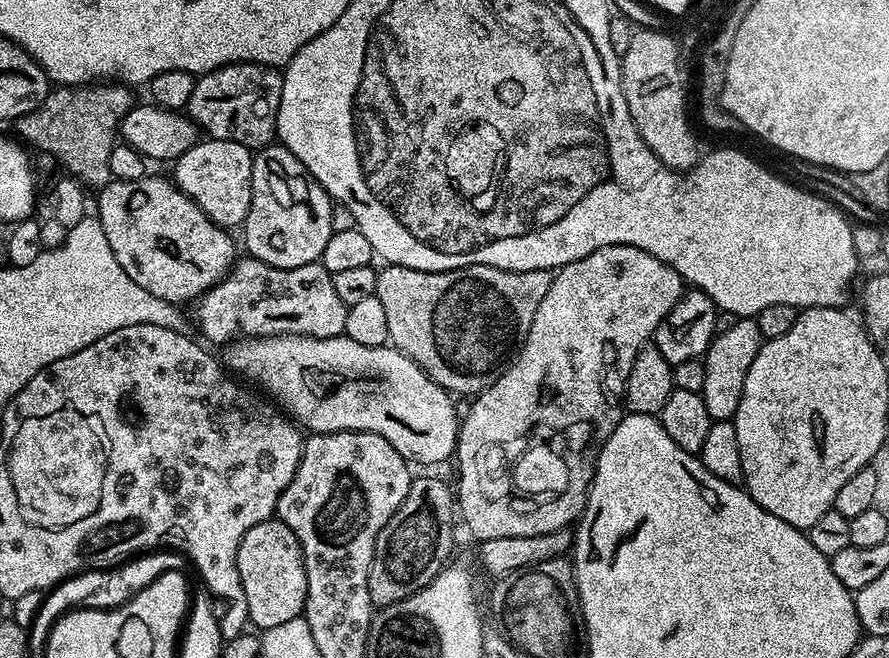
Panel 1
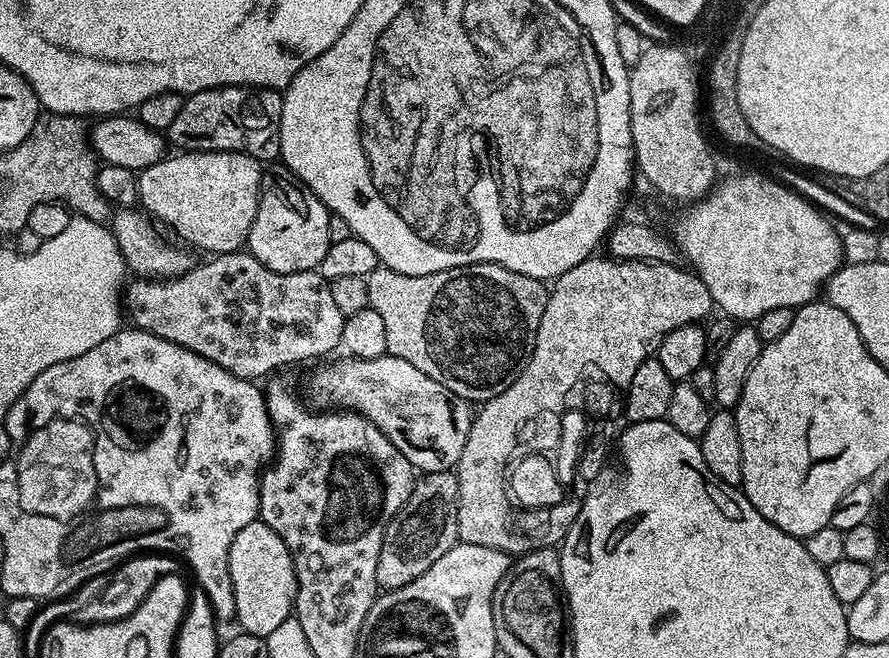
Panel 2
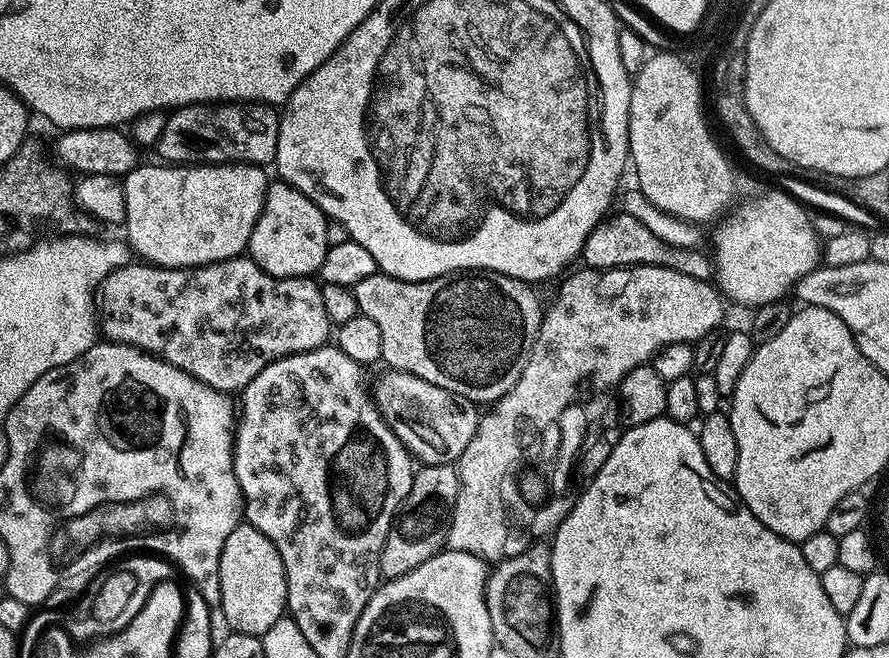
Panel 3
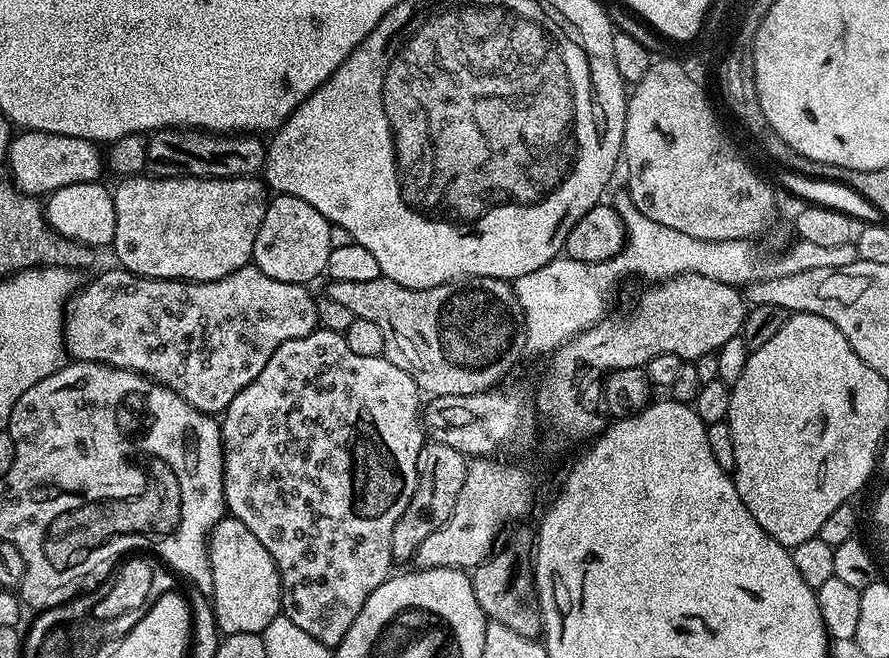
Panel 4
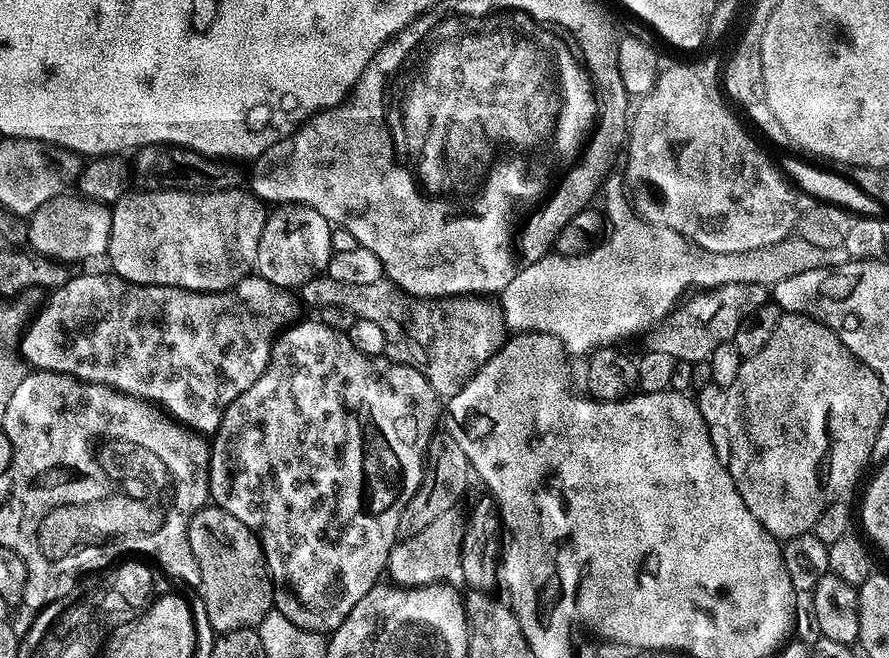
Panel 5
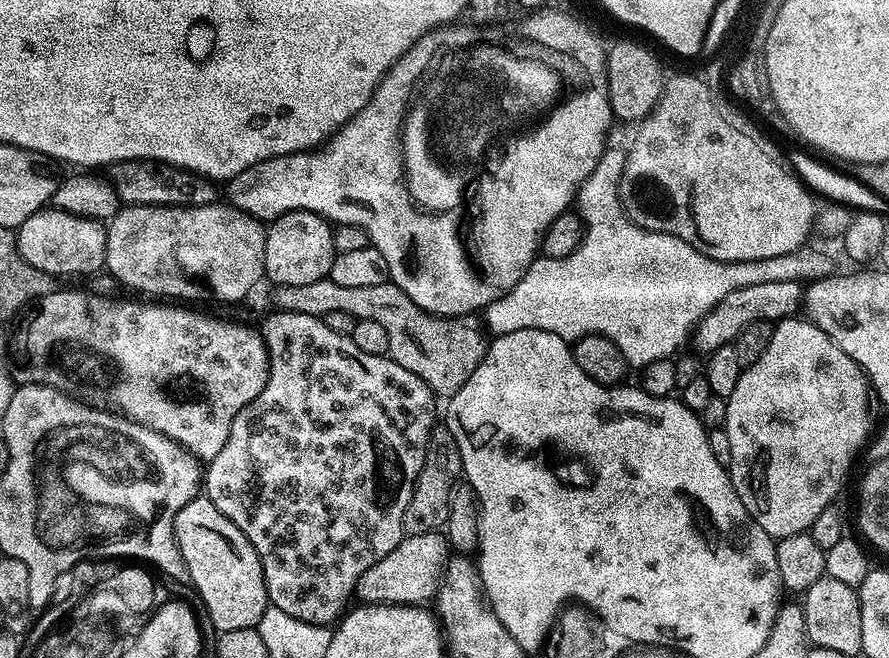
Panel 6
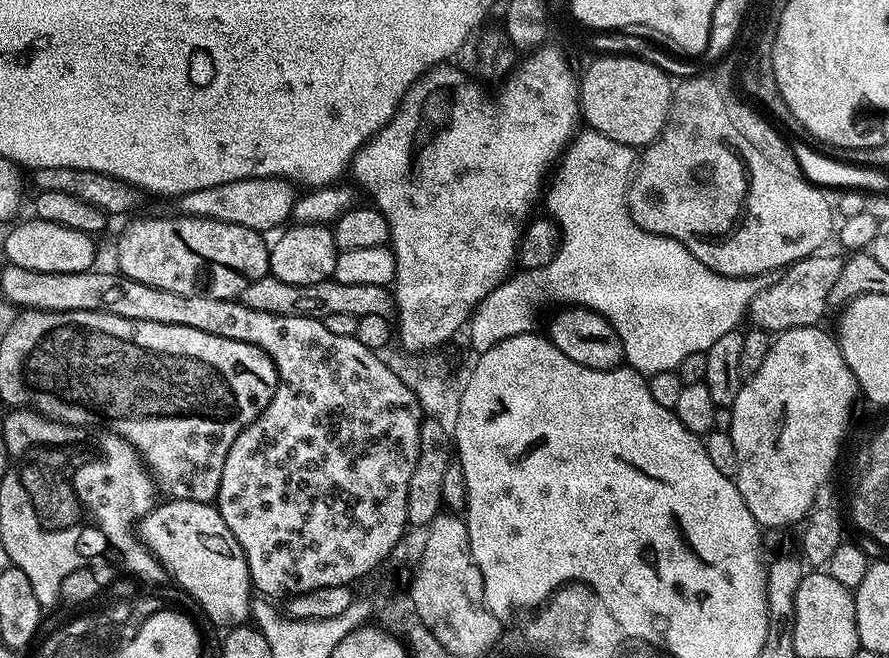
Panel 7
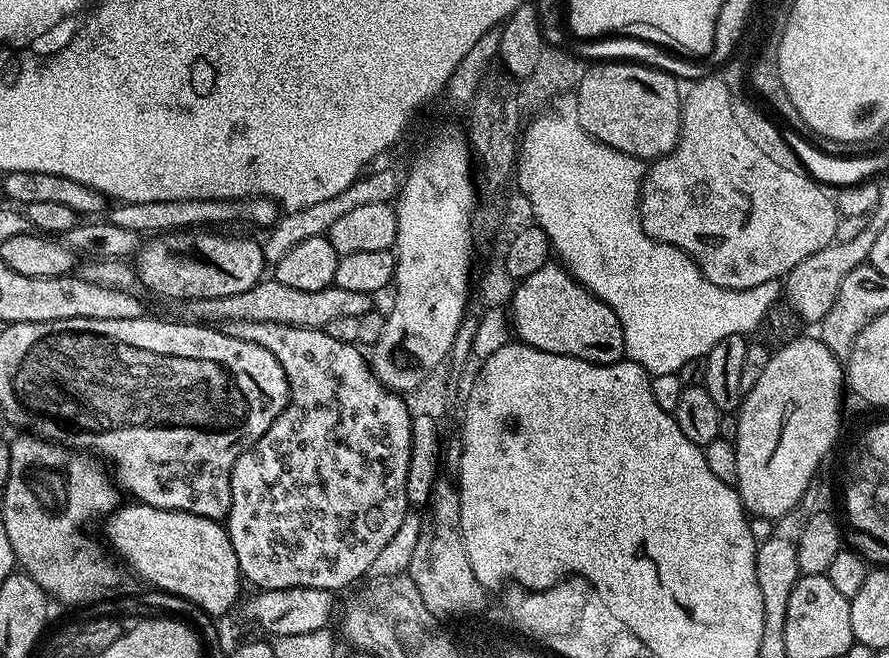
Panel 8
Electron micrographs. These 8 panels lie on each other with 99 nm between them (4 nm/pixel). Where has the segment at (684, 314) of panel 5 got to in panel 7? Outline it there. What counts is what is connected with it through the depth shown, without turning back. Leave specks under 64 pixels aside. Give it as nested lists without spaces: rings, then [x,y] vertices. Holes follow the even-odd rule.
[[[824,255],[807,256],[797,264],[791,265],[773,284],[766,286],[766,290],[762,290],[758,298],[754,298],[750,309],[751,323],[769,334],[779,334],[791,328],[811,328],[819,325],[824,311],[829,311],[830,290],[834,290],[834,281],[844,265],[841,257]]]

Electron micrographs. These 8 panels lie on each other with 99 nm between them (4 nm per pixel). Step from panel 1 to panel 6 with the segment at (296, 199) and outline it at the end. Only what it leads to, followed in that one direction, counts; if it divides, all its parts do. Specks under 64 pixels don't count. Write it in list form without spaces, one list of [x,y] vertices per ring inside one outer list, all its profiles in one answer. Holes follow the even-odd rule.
[[[287,212],[271,221],[267,225],[264,237],[266,238],[266,250],[264,251],[264,276],[272,279],[273,285],[301,286],[310,282],[318,282],[325,279],[330,266],[336,257],[336,247],[332,237],[334,228],[324,217],[313,212]]]

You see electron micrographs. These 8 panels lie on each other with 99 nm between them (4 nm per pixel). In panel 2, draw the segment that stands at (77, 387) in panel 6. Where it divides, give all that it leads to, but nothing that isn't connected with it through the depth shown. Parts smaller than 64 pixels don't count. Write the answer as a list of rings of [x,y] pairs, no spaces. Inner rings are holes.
[[[241,250],[239,252],[221,252],[219,254],[213,255],[211,258],[205,259],[208,260],[205,264],[197,263],[195,266],[190,269],[188,272],[184,272],[181,276],[174,276],[171,278],[132,278],[127,281],[126,291],[123,293],[122,300],[126,305],[126,312],[132,315],[131,323],[135,325],[135,327],[142,329],[144,332],[149,332],[150,334],[154,334],[158,338],[164,338],[166,342],[172,342],[177,344],[178,346],[182,346],[186,350],[190,350],[194,354],[198,354],[202,358],[206,358],[210,362],[214,362],[218,366],[222,368],[222,370],[226,370],[230,374],[234,374],[238,378],[242,378],[243,380],[250,380],[253,382],[259,381],[261,378],[259,376],[267,377],[269,374],[267,372],[272,372],[275,368],[284,368],[287,364],[300,364],[303,360],[316,360],[319,361],[321,358],[319,356],[324,356],[327,352],[332,352],[335,348],[339,349],[341,347],[340,339],[342,338],[342,326],[344,325],[344,315],[342,314],[342,310],[338,310],[338,305],[335,304],[334,298],[330,295],[330,286],[328,285],[328,281],[324,279],[323,276],[320,275],[319,271],[313,270],[310,272],[275,272],[274,270],[270,270],[266,266],[262,266],[262,262],[258,262],[258,258],[254,258],[252,253],[247,250]]]

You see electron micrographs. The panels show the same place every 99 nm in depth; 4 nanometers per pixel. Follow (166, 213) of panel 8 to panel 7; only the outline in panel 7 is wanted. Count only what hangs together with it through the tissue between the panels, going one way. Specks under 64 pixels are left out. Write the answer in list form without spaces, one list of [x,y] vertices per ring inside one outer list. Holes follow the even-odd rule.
[[[257,176],[238,182],[222,182],[222,186],[206,186],[206,190],[194,190],[179,197],[179,211],[185,216],[201,216],[218,222],[234,222],[261,234],[271,228],[279,229],[289,223],[298,197],[289,181],[278,176]]]

